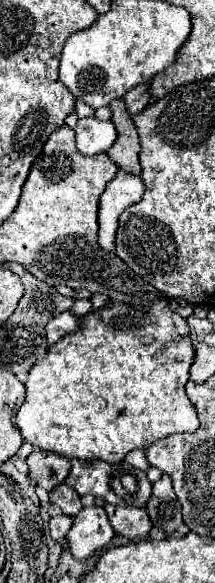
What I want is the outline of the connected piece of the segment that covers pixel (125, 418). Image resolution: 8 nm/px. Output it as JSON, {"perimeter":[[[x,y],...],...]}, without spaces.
{"perimeter":[[[166,298],[154,300],[144,316],[124,304],[110,304],[90,312],[78,332],[66,334],[52,344],[48,354],[32,366],[26,380],[26,400],[16,414],[16,426],[34,450],[58,452],[64,458],[102,458],[118,464],[132,450],[144,450],[172,434],[198,430],[196,410],[184,392],[192,356],[194,346],[188,324],[168,306]]]}

